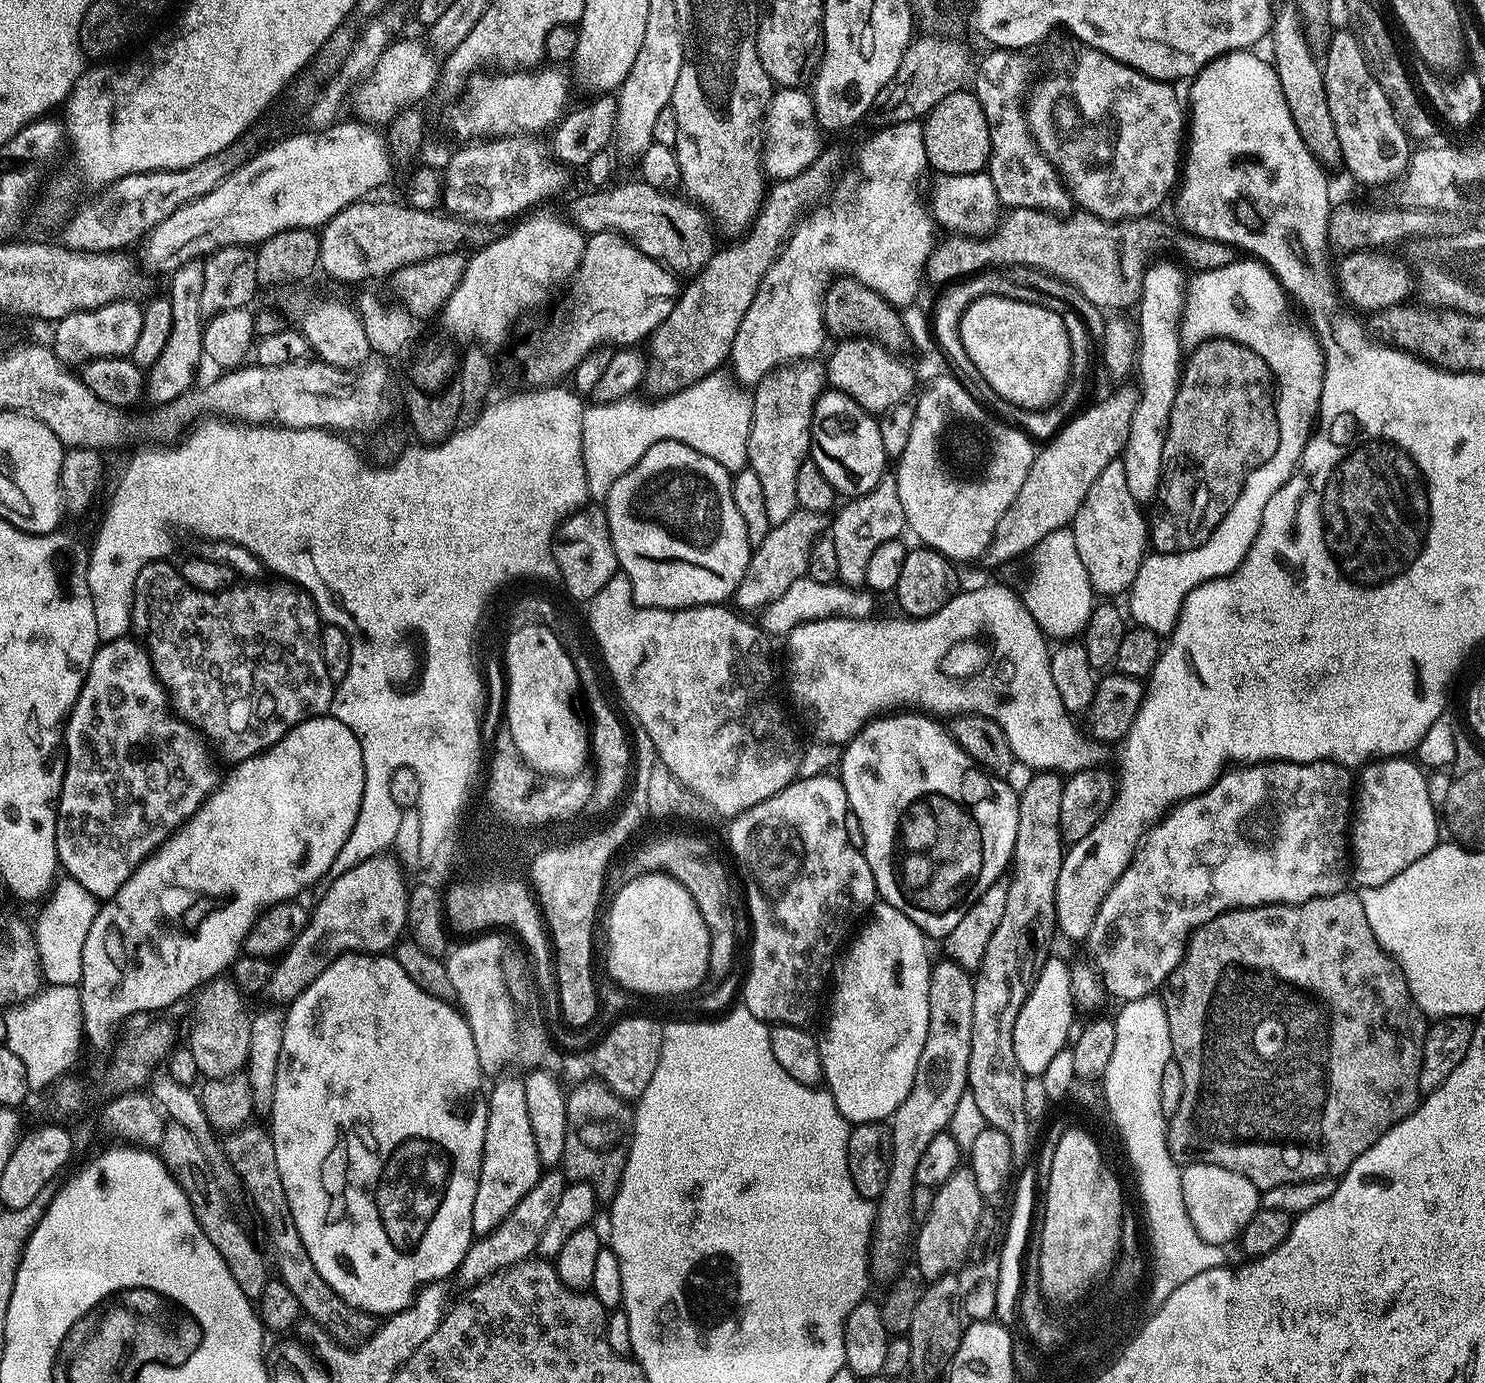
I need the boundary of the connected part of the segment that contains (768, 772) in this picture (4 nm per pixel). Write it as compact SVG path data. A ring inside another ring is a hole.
M617 570L598 590L594 596L592 619L596 627L596 635L604 646L605 656L612 665L612 678L616 683L615 691L624 699L626 707L632 711L632 716L644 727L652 748L657 752L659 763L664 764L680 782L686 785L694 794L702 797L711 806L713 813L720 812L725 818L737 816L739 812L750 810L750 806L758 806L758 802L766 802L766 798L774 798L787 784L797 779L801 753L796 750L796 740L784 721L784 712L778 701L772 697L772 656L768 653L769 637L763 627L751 624L751 619L745 618L739 611L724 604L700 604L696 608L640 608L632 600L630 578L626 573Z

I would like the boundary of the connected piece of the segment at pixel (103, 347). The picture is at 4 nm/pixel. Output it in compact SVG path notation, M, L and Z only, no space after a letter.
M132 298L115 300L114 302L110 302L109 304L107 304L106 306L102 306L101 308L95 308L95 310L86 310L85 312L75 312L74 314L70 314L66 318L57 321L54 326L54 328L56 328L54 332L54 338L52 341L50 341L50 347L52 351L60 361L69 366L83 365L85 360L91 360L93 356L122 356L125 358L131 357L132 351L134 350L134 342L138 342L138 333L142 331L142 314L144 313L143 307L141 307L139 303L136 305L134 301L135 299Z

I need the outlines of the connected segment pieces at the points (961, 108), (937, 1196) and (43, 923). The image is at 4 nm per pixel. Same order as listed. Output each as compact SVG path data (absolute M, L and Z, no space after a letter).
M960 89L948 94L929 110L922 120L924 125L924 145L928 168L933 173L945 176L976 173L983 171L988 164L990 152L990 132L986 116L975 93Z
M961 1166L942 1182L940 1188L934 1191L934 1206L930 1206L930 1214L926 1214L924 1220L919 1221L916 1236L916 1260L915 1267L922 1270L925 1281L931 1282L940 1276L947 1276L957 1271L956 1267L967 1261L970 1242L974 1239L974 1226L978 1226L978 1218L986 1211L986 1197L978 1190L978 1182L974 1178L971 1167Z
M64 874L57 879L44 906L34 919L36 950L43 979L49 985L79 985L82 978L82 946L86 946L86 934L90 934L90 926L94 926L98 901L88 890L82 890L78 882Z

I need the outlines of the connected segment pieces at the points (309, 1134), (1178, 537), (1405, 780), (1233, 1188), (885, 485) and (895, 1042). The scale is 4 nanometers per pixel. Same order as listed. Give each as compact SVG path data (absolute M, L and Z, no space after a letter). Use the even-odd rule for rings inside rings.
M349 954L339 956L334 963L306 990L297 1000L292 1001L286 1008L286 1030L282 1034L282 1054L278 1054L278 1074L274 1078L274 1094L270 1101L272 1107L272 1126L270 1133L274 1146L274 1153L278 1164L278 1175L282 1180L282 1189L286 1192L286 1200L289 1202L290 1214L293 1215L294 1225L298 1228L298 1235L302 1238L302 1244L310 1256L310 1262L314 1264L318 1274L322 1276L352 1307L360 1308L362 1312L371 1313L376 1318L387 1318L394 1312L401 1312L403 1308L412 1303L417 1291L433 1282L443 1281L444 1276L448 1276L457 1271L466 1254L466 1250L473 1242L472 1234L472 1215L474 1214L474 1194L478 1194L478 1178L480 1177L480 1167L482 1166L482 1154L484 1153L484 1139L486 1138L486 1118L488 1117L488 1101L486 1099L486 1088L480 1085L482 1073L478 1062L478 1050L474 1050L474 1034L470 1034L468 1019L459 1007L453 1006L447 1000L439 1000L434 994L426 994L426 990L414 983L414 978L398 966L395 955L392 954Z
M1219 338L1204 340L1198 347L1191 349L1182 364L1180 385L1174 398L1174 406L1170 406L1168 429L1164 435L1162 474L1160 475L1160 485L1156 491L1156 499L1151 505L1151 508L1153 507L1152 516L1150 512L1150 527L1148 529L1151 547L1157 552L1165 553L1185 552L1202 546L1206 542L1206 538L1210 538L1210 534L1214 534L1218 522L1222 522L1222 518L1226 518L1226 514L1230 514L1230 510L1238 502L1238 496L1242 494L1242 486L1246 482L1250 470L1262 466L1262 462L1266 462L1266 458L1270 458L1270 454L1274 454L1274 450L1278 450L1278 418L1276 417L1276 400L1274 399L1274 381L1272 372L1266 366L1264 359L1258 354L1254 354L1254 350L1250 350L1238 342Z
M1377 758L1361 767L1358 772L1358 799L1354 804L1354 815L1350 820L1350 876L1353 881L1357 880L1360 888L1377 888L1386 882L1390 882L1390 878L1394 878L1398 874L1402 874L1402 870L1406 870L1406 866L1414 866L1414 862L1418 862L1418 858L1422 858L1426 854L1430 854L1430 850L1435 848L1441 839L1440 828L1436 825L1436 814L1438 808L1431 804L1430 793L1427 789L1428 776L1425 769L1421 768L1412 758Z
M1186 1164L1180 1169L1182 1178L1182 1202L1186 1202L1186 1214L1190 1214L1190 1222L1194 1222L1194 1230L1206 1238L1206 1242L1228 1246L1228 1243L1235 1241L1240 1232L1254 1218L1254 1214L1261 1209L1261 1189L1250 1182L1242 1174L1234 1174L1234 1170L1226 1170L1222 1166L1213 1164Z
M886 474L878 482L878 486L874 486L874 490L861 496L851 497L847 502L841 503L832 518L830 535L834 542L834 550L838 553L839 583L863 585L866 578L866 566L874 555L874 550L878 550L882 542L897 539L901 535L900 531L905 531L906 528L902 498L898 498L895 475Z
M883 902L873 904L870 919L855 933L855 936L851 943L847 945L847 948L849 947L848 953L846 953L846 948L835 965L834 983L831 985L831 988L833 987L832 1009L828 1012L828 1021L824 1024L824 1033L819 1033L818 1036L822 1070L824 1071L823 1083L826 1085L827 1091L831 1092L838 1110L853 1125L887 1121L894 1114L894 1110L898 1110L898 1106L902 1106L906 1094L910 1094L910 1086L914 1086L914 1070L918 1070L918 1058L922 1058L922 1046L926 1046L926 1030L930 1022L928 995L930 994L930 974L932 973L932 964L930 959L928 960L929 941L926 939L924 931L916 926L910 918L906 918L906 914L902 914L902 910L894 910L894 906Z

